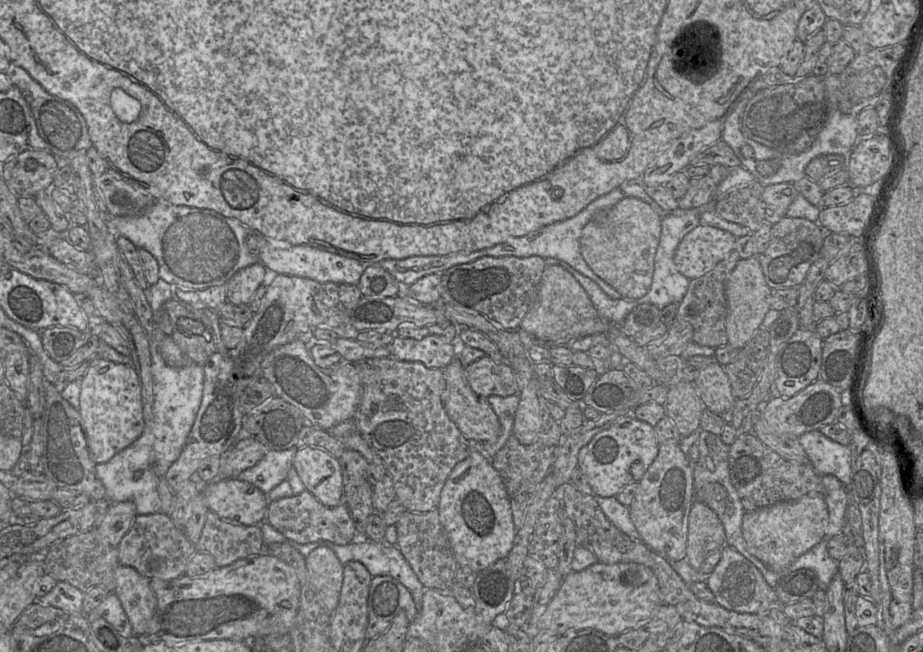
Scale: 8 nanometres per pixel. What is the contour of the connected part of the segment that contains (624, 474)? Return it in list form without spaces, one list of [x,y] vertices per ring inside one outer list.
[[[631,413],[618,417],[608,428],[597,433],[582,447],[578,454],[578,467],[585,475],[593,491],[601,497],[615,497],[627,484],[638,483],[659,452],[654,428]]]

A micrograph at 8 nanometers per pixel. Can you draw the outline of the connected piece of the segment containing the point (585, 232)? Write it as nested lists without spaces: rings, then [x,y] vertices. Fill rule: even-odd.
[[[627,197],[593,217],[582,229],[580,252],[590,268],[624,299],[639,300],[650,290],[662,218],[643,200]]]

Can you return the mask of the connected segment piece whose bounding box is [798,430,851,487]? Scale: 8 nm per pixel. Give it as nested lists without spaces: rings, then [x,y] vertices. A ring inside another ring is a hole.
[[[819,430],[810,431],[798,437],[814,470],[821,476],[835,476],[845,487],[851,480],[851,449],[841,445]]]

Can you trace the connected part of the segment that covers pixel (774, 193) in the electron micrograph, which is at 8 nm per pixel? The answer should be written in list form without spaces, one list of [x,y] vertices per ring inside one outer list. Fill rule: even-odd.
[[[780,183],[764,187],[762,193],[765,222],[772,225],[778,223],[798,195],[793,183]]]

